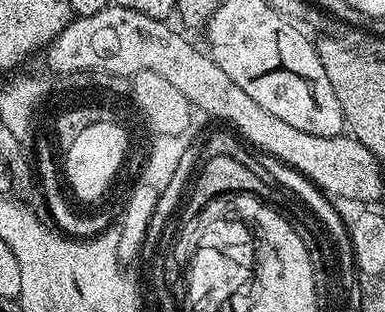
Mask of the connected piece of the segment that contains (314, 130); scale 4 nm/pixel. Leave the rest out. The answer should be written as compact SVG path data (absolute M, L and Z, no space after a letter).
M282 46L282 50L276 56L276 64L270 64L268 70L258 72L254 76L254 82L250 84L246 84L246 80L242 78L240 88L244 88L244 92L248 92L248 96L256 100L256 104L260 104L260 108L272 112L272 116L280 116L284 124L292 124L292 128L300 128L300 132L308 132L312 136L341 134L344 123L332 84L314 86L312 80L316 78L310 78L316 76L316 72L324 72L320 56L308 56L302 52L306 50L296 50L296 46Z

